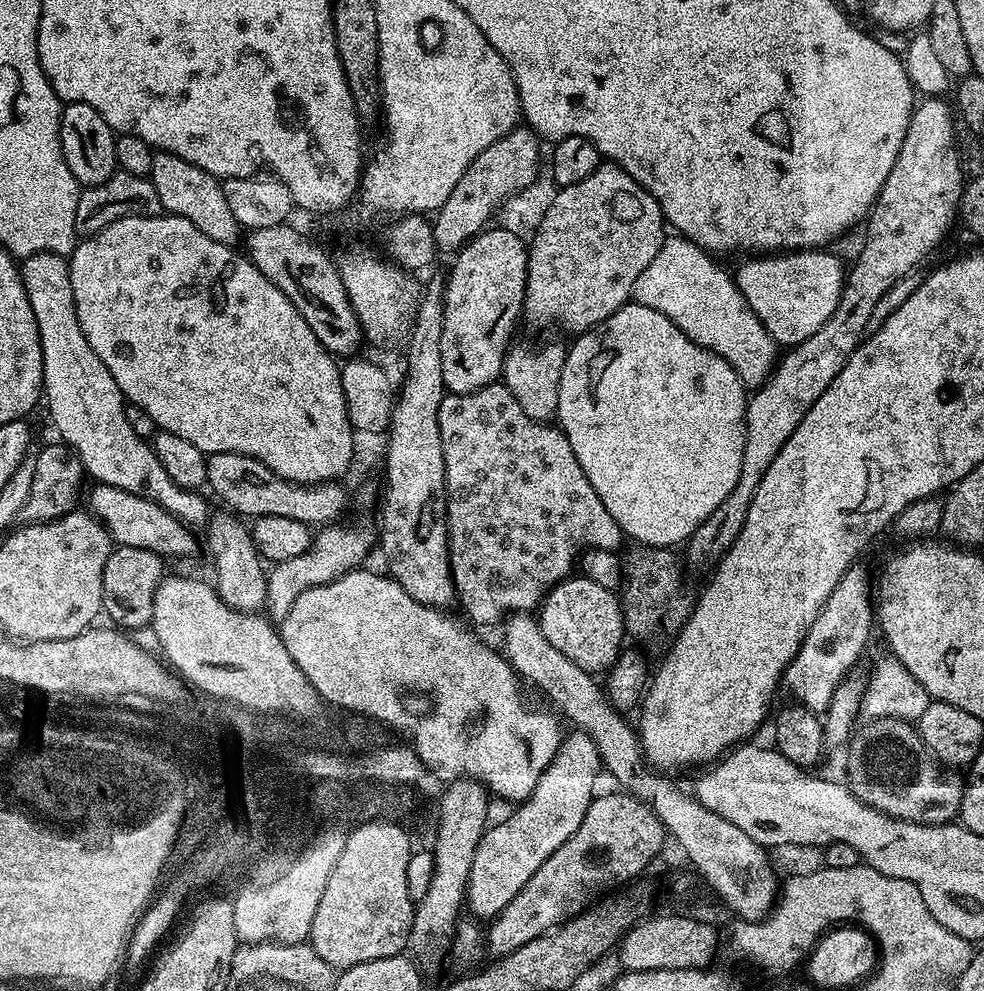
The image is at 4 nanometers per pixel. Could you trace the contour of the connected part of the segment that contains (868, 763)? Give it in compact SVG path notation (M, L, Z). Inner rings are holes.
M886 717L873 719L866 723L864 729L851 737L852 753L848 756L848 777L852 793L866 806L874 806L874 810L882 810L882 814L890 814L899 820L915 824L946 824L955 821L960 815L960 803L964 797L965 781L955 776L955 771L942 770L924 740L920 737L919 727L915 723Z

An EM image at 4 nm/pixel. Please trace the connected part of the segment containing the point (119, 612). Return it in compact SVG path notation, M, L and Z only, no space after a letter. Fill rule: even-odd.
M123 546L113 547L110 558L106 558L106 566L102 570L102 605L103 615L109 616L111 623L120 630L137 630L139 628L147 628L151 625L152 615L154 614L154 594L156 586L160 583L164 572L165 561L158 554L154 554L150 550L142 550L141 548L125 548Z

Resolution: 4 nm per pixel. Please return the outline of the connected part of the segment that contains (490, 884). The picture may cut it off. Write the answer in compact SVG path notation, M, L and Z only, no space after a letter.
M583 730L572 731L576 732L570 733L569 736L567 733L561 739L560 748L554 754L551 766L540 776L538 786L534 788L532 795L517 807L520 808L517 812L510 813L501 824L493 823L478 842L466 897L467 911L472 911L474 915L495 918L526 886L526 882L530 882L530 878L538 874L538 868L566 842L566 838L570 838L570 834L574 834L574 830L582 826L582 818L586 818L586 810L594 798L592 787L596 784L596 775L601 775L602 765L600 751L592 737Z

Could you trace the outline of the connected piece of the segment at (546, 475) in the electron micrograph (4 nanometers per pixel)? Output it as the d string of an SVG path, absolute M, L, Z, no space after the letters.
M503 382L487 384L484 388L473 392L445 394L442 406L438 406L438 434L442 434L442 458L446 466L448 491L448 561L452 571L452 581L456 587L456 600L464 607L463 615L473 625L496 623L499 625L511 613L532 612L539 609L550 589L573 575L581 555L589 548L616 550L619 549L620 543L625 543L626 537L618 522L614 522L610 510L602 506L598 490L590 486L590 478L586 478L582 466L578 466L578 458L574 458L574 450L570 450L566 434L561 432L555 423L530 418L530 414L526 414L526 410L518 406L518 398L510 394L510 390Z

